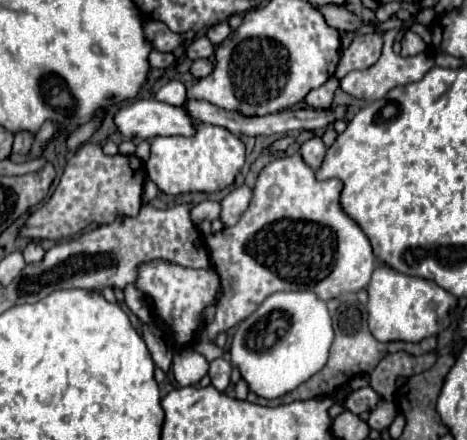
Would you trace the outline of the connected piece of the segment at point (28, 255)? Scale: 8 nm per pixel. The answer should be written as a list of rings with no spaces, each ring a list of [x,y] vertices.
[[[29,242],[27,248],[23,250],[25,262],[39,262],[39,260],[43,260],[43,254],[45,254],[45,250],[37,242]]]

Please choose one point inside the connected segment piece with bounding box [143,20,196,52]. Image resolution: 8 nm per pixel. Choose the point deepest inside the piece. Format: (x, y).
(157, 34)

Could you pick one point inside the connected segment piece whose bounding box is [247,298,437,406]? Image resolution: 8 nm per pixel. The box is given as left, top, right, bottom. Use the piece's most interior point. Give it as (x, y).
(354, 351)

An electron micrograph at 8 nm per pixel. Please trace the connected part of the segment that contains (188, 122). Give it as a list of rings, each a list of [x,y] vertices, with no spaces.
[[[143,98],[123,104],[115,112],[115,126],[125,138],[155,138],[155,136],[191,136],[193,120],[185,108]]]

